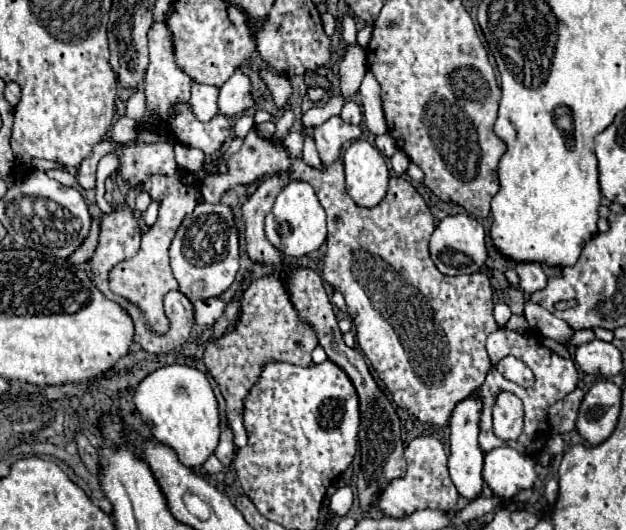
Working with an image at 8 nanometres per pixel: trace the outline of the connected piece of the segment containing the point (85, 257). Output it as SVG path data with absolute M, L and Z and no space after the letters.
M92 223L92 231L88 235L88 239L78 247L78 251L70 257L72 263L86 263L90 261L92 253L96 251L96 245L98 245L98 223Z

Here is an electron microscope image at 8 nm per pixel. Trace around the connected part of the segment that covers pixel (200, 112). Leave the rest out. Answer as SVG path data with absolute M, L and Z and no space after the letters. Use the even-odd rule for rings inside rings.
M200 83L192 85L190 105L194 109L194 115L200 121L210 121L218 113L216 101L218 101L218 87L214 87L214 85L200 85Z

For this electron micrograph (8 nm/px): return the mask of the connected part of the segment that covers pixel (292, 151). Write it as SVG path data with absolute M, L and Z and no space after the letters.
M290 131L284 139L284 149L288 149L288 155L292 159L302 157L302 143L304 143L304 131Z

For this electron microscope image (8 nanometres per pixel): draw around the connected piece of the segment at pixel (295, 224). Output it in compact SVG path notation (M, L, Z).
M290 181L284 191L278 195L274 207L274 217L266 217L266 239L282 253L290 257L302 257L306 253L316 251L326 239L326 213L312 189L306 181Z

